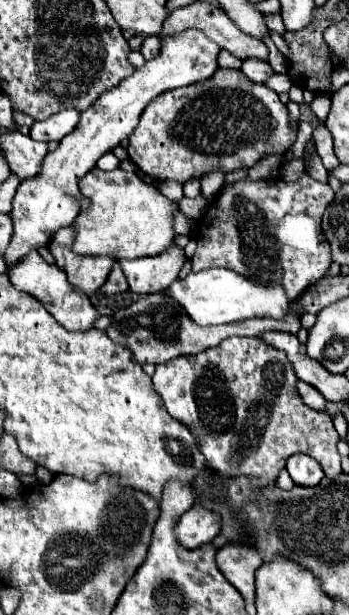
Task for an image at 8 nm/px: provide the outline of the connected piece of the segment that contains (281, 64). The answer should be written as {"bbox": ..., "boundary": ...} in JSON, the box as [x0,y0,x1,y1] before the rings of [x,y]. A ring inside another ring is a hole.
{"bbox":[263,35,288,73],"boundary":[[[270,35],[264,37],[263,42],[269,49],[268,63],[275,73],[286,73],[288,70],[287,59],[277,50],[275,44],[271,42]]]}

